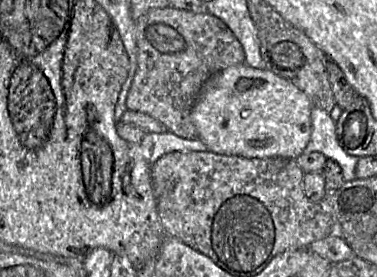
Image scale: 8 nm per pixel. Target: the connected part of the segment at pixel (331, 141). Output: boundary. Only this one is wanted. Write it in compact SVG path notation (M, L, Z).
M335 104L330 113L312 107L311 109L311 134L303 153L320 152L326 158L335 160L341 167L344 181L356 179L355 168L358 157L346 153L338 143L335 122L343 109Z

